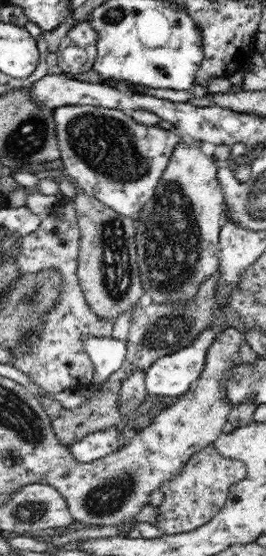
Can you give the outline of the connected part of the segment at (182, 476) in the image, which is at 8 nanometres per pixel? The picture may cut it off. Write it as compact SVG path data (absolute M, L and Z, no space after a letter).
M211 443L189 458L179 474L167 479L160 486L164 498L156 508L158 517L154 525L163 534L174 535L191 532L207 524L223 508L230 486L241 482L247 474L246 465L241 460L219 455L214 443Z

